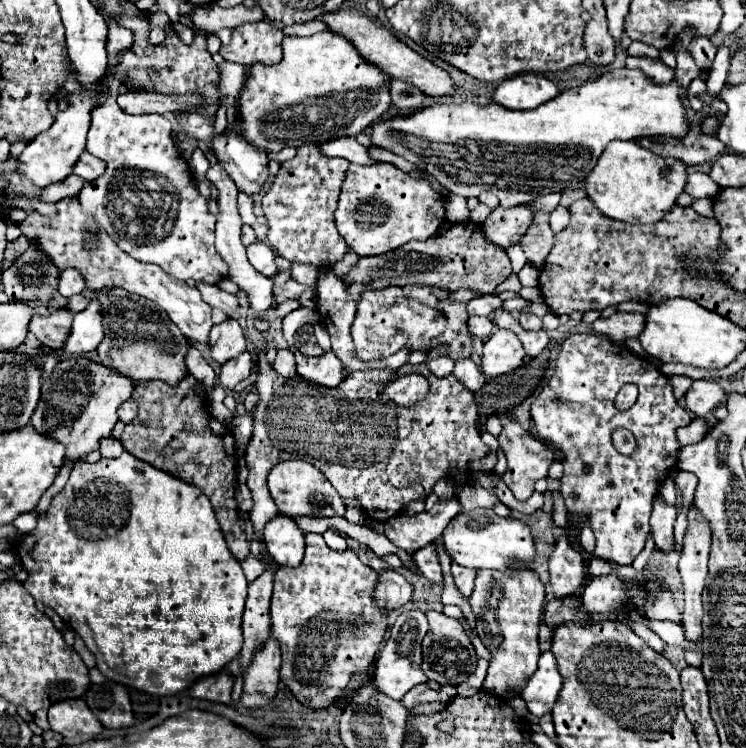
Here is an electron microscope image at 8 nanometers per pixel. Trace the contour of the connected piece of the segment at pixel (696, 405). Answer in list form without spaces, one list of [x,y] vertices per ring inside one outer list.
[[[695,380],[685,394],[685,404],[695,416],[705,416],[707,412],[713,412],[725,398],[723,388],[715,380]]]

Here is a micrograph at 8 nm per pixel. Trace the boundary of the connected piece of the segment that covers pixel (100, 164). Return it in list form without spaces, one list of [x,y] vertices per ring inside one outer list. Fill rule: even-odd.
[[[83,152],[79,162],[73,168],[75,168],[73,172],[77,176],[81,176],[85,182],[93,182],[93,180],[97,180],[105,172],[105,162],[101,158],[95,158],[89,152]]]

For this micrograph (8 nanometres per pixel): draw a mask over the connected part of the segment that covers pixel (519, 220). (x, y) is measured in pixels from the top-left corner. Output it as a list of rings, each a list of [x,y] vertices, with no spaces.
[[[497,206],[491,212],[491,216],[483,222],[485,238],[493,240],[493,244],[507,250],[511,244],[517,244],[521,236],[527,232],[531,216],[533,210],[529,206],[513,206],[513,208]]]

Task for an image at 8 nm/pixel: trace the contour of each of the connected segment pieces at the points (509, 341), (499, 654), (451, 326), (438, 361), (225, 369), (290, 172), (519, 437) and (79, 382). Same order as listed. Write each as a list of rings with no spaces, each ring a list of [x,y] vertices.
[[[497,328],[483,344],[481,372],[487,378],[497,378],[523,366],[523,360],[525,360],[525,350],[519,338],[511,330]]]
[[[517,568],[513,574],[493,570],[477,572],[469,604],[473,612],[477,612],[477,634],[493,654],[483,690],[503,698],[509,690],[521,692],[521,688],[525,688],[529,676],[537,670],[537,660],[541,656],[537,632],[543,600],[545,586],[531,568]]]
[[[411,284],[411,286],[401,286],[401,288],[381,288],[381,290],[369,290],[365,292],[359,302],[357,302],[357,316],[353,320],[351,336],[355,342],[357,356],[361,360],[379,360],[395,354],[399,348],[411,348],[413,350],[423,350],[429,352],[437,346],[447,346],[447,356],[451,360],[459,358],[469,358],[473,352],[471,346],[471,336],[467,332],[467,320],[469,314],[465,312],[465,302],[451,302],[449,300],[449,290],[447,288],[435,288],[435,286],[423,286],[423,284]]]
[[[429,358],[427,362],[425,362],[425,366],[435,374],[435,376],[447,376],[447,374],[451,374],[451,370],[453,370],[453,366],[451,366],[451,360],[447,360],[447,358]]]
[[[243,352],[241,356],[225,362],[221,366],[221,372],[219,372],[219,382],[223,388],[231,390],[233,386],[237,386],[241,380],[245,380],[249,374],[251,374],[251,354],[249,352]]]
[[[305,144],[293,160],[281,164],[275,182],[263,198],[263,212],[269,220],[269,244],[289,262],[305,262],[317,268],[331,268],[349,250],[333,220],[341,184],[349,168],[347,160],[321,156],[315,144]]]
[[[505,422],[497,440],[499,440],[501,450],[507,456],[507,472],[503,474],[503,482],[507,484],[507,488],[513,492],[517,500],[527,500],[535,490],[535,482],[539,478],[547,478],[549,466],[557,460],[555,450],[547,442],[537,440],[531,432],[521,428],[517,422]]]
[[[71,356],[59,362],[51,376],[41,384],[41,400],[31,416],[35,432],[65,444],[65,460],[73,464],[99,448],[101,438],[109,438],[117,424],[117,408],[131,398],[133,384],[123,374],[95,364],[83,356]]]

